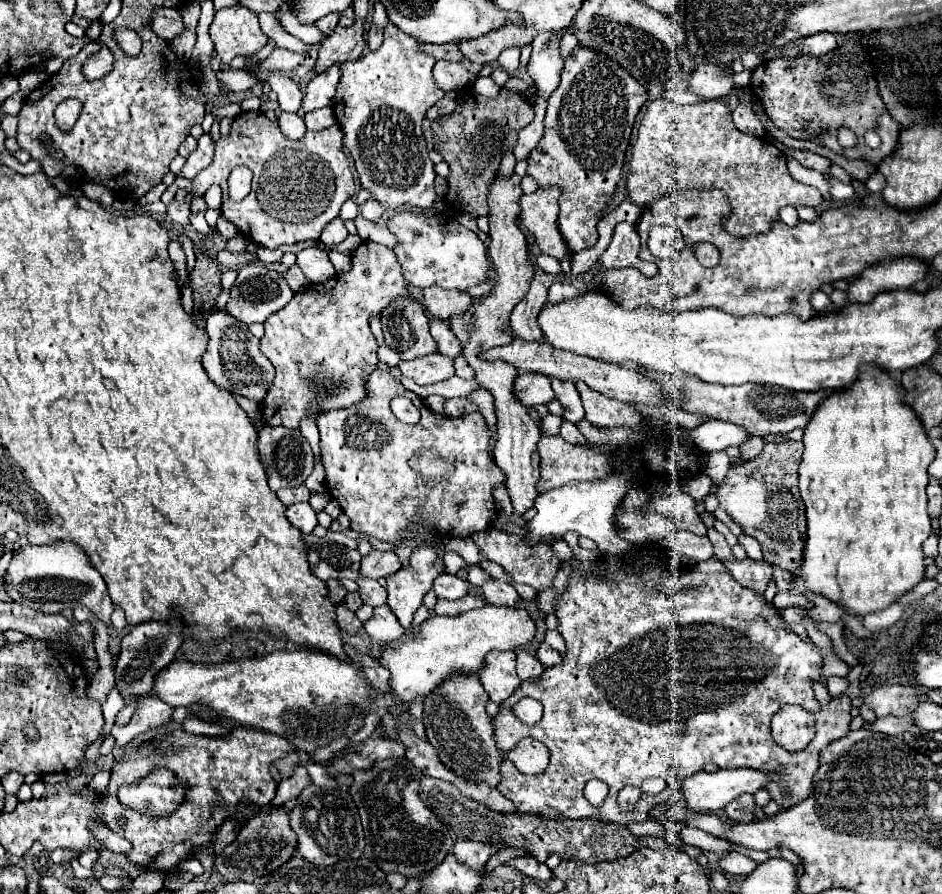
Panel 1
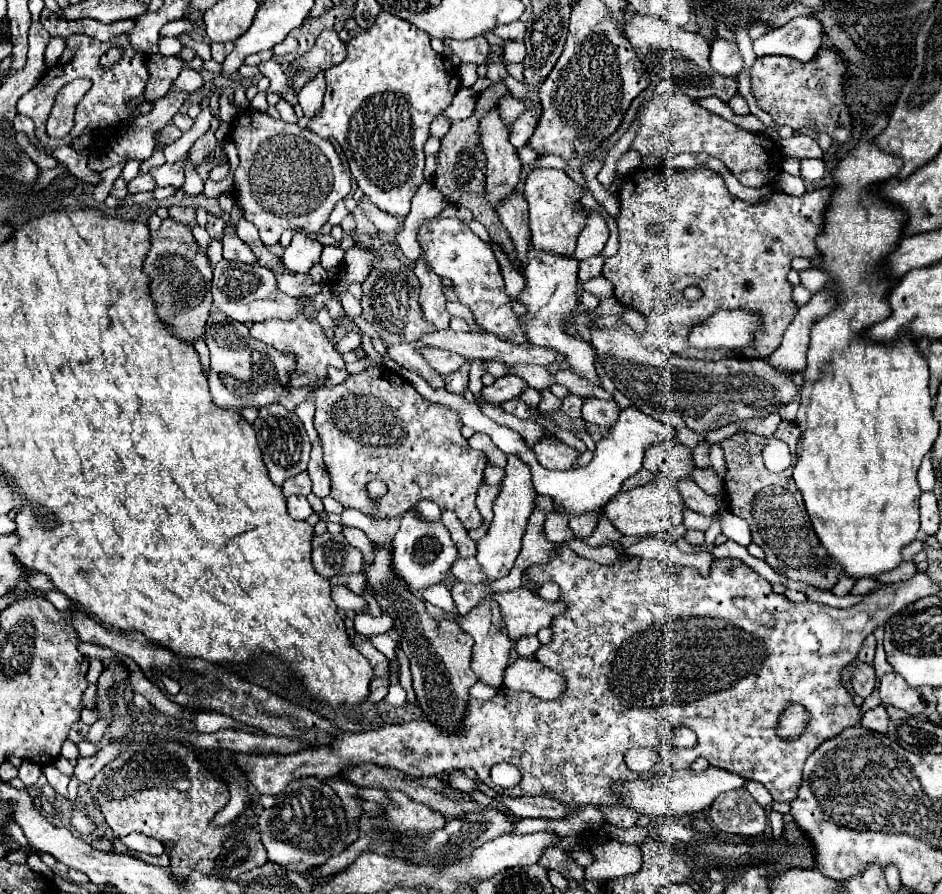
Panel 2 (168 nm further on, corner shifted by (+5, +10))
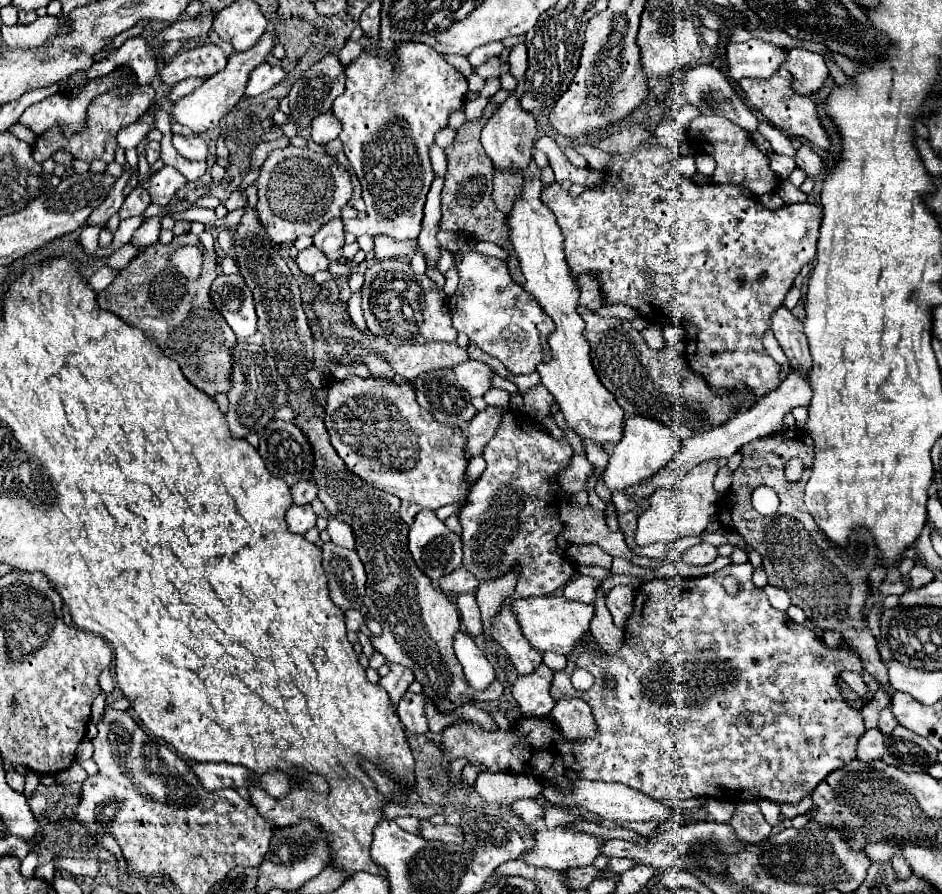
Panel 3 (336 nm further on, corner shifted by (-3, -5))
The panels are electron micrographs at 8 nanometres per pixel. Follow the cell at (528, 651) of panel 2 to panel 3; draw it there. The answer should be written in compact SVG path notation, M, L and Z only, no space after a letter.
M504 411L500 429L482 453L486 471L472 485L468 505L458 515L462 525L464 565L480 581L498 577L502 571L508 571L508 567L522 567L516 593L506 599L506 607L494 621L494 639L508 653L518 673L532 673L542 661L542 653L522 637L516 617L510 611L510 601L516 597L548 595L570 581L574 563L564 555L570 544L596 544L612 557L630 559L634 555L624 535L606 527L602 513L594 509L576 509L558 485L556 473L568 463L572 453L570 443L556 441L548 433L536 429L534 419L524 415L516 419L510 411Z

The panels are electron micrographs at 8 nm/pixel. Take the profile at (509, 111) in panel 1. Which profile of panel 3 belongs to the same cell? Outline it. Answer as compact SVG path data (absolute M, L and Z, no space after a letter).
M488 103L484 109L484 117L480 121L466 121L460 131L456 133L454 145L446 149L448 157L448 173L444 179L444 189L442 189L442 221L440 229L450 229L450 231L462 231L474 239L480 241L492 241L496 245L502 245L510 251L510 261L508 269L512 279L524 287L524 275L520 271L520 263L516 259L516 251L512 251L512 243L508 239L508 227L506 227L506 217L496 209L494 199L492 199L492 179L494 179L494 165L486 157L482 145L480 145L480 131L488 123L490 115L498 109L498 103Z

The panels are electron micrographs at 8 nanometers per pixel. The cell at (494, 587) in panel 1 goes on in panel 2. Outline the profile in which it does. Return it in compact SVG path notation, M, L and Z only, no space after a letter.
M458 558L458 560L452 564L450 572L452 572L454 578L460 580L460 582L478 584L478 582L484 580L484 574L480 572L480 564L476 564L476 558L466 558L466 560Z

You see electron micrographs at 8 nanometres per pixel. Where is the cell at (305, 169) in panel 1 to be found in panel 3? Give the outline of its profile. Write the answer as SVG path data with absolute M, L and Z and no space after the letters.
M294 145L270 151L254 185L258 189L256 211L260 213L260 223L278 245L294 243L300 235L314 237L322 225L342 215L342 207L352 197L350 175L332 155Z

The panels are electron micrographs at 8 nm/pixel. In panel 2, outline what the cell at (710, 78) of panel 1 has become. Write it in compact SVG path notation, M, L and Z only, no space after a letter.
M718 38L712 44L712 52L710 52L710 64L712 68L722 74L722 76L738 76L738 72L744 68L744 58L738 50L738 44L728 42L724 38Z

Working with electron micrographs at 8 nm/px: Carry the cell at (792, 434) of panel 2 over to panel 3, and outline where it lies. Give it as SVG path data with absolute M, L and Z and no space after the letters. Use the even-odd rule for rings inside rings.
M798 429L778 431L768 437L754 439L746 443L742 449L742 463L732 475L732 485L720 499L718 519L726 529L742 535L754 551L762 555L762 569L768 575L768 583L788 591L792 605L800 607L810 621L820 629L836 629L842 631L842 639L848 647L852 647L864 661L864 671L872 673L882 687L888 687L888 673L880 653L876 653L876 639L866 627L862 619L862 607L868 597L866 579L870 573L870 559L858 559L854 553L840 551L814 523L812 515L804 507L804 485L810 477L814 445L812 439ZM790 459L804 461L802 479L796 483L786 481L784 469ZM760 485L774 489L780 497L778 513L772 517L760 515L752 509L752 491Z

